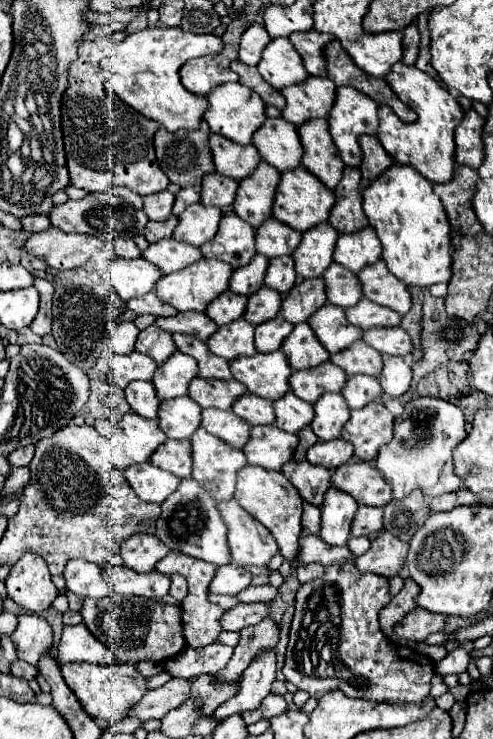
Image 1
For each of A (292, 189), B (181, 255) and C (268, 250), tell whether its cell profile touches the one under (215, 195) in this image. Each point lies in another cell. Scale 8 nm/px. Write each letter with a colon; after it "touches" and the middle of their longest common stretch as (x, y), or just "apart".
A: apart
B: apart
C: apart

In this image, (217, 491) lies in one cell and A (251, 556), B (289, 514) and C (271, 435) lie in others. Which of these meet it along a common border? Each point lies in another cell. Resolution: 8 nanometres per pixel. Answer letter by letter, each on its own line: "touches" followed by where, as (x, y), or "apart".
A: touches (224, 500)
B: touches (236, 479)
C: touches (245, 456)

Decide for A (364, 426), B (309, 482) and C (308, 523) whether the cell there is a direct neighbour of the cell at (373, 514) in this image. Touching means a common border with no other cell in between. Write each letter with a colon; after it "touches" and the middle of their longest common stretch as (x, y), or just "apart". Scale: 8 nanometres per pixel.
A: apart
B: apart
C: apart

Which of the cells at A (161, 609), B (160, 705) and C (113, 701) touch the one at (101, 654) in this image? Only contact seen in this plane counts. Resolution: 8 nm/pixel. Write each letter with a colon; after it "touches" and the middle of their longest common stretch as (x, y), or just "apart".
A: touches (100, 642)
B: apart
C: touches (89, 663)

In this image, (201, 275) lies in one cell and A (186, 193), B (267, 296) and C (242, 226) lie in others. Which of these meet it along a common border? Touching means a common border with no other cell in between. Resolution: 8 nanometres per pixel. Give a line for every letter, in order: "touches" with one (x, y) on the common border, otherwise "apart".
A: apart
B: apart
C: touches (221, 261)

